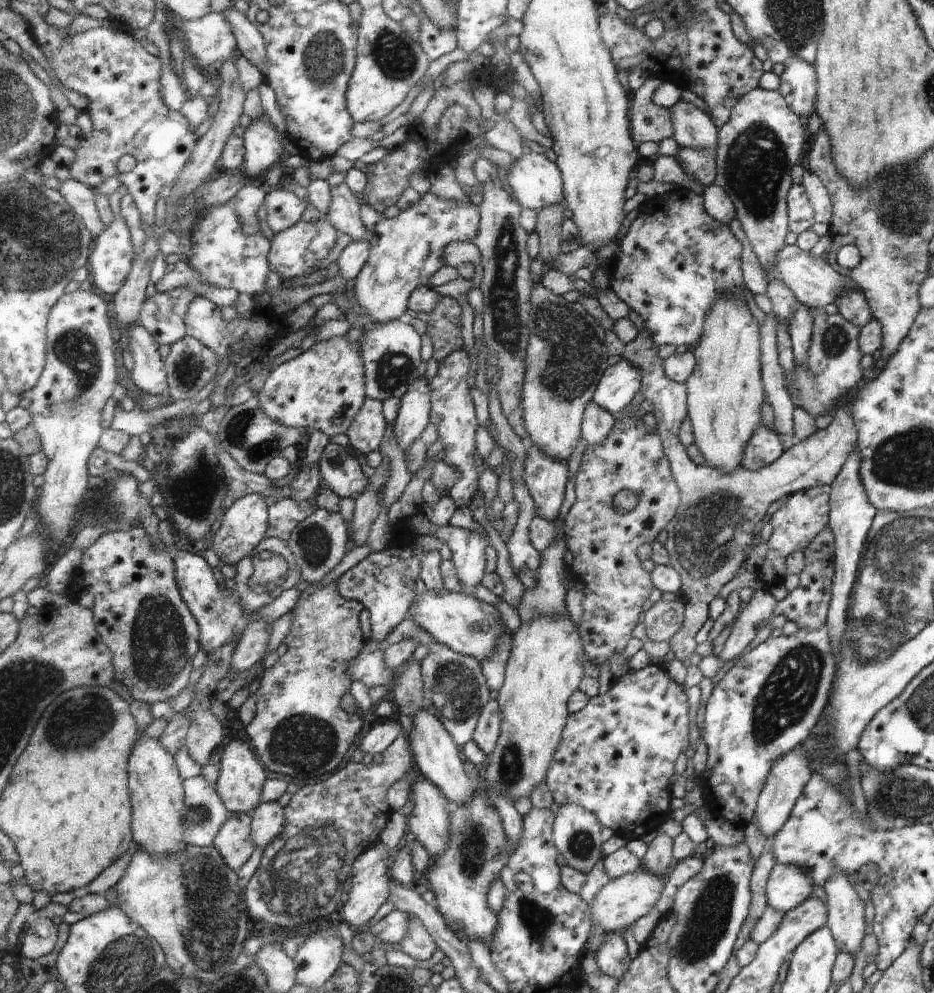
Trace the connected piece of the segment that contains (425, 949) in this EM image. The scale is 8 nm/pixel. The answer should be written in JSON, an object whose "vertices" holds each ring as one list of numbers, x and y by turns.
{"vertices":[[418,915,411,916,409,937,400,943,401,950,418,960,432,960,432,956,439,949,437,940,426,928,425,922]]}

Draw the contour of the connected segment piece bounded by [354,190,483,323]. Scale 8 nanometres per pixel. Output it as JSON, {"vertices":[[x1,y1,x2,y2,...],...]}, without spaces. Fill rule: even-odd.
{"vertices":[[429,191,418,204,401,210,398,218,383,214,371,238,369,264,357,278,356,301,368,312,373,322,389,323,408,312,410,297,421,286,430,284,430,278,448,265,445,255,449,244,472,242,481,234,481,207,470,201,448,200]]}

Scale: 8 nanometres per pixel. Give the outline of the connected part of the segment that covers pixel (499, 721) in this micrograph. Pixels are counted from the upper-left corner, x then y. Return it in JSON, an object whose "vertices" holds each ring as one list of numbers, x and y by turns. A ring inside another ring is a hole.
{"vertices":[[492,699,482,710,475,732,475,741,484,752,491,756,496,752,503,733,504,715,499,699]]}

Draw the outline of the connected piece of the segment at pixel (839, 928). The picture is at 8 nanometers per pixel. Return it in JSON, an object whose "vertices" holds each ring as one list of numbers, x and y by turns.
{"vertices":[[834,871,826,879,827,923,839,952,855,956,859,953,866,935,864,905,852,884,853,877,842,871]]}

